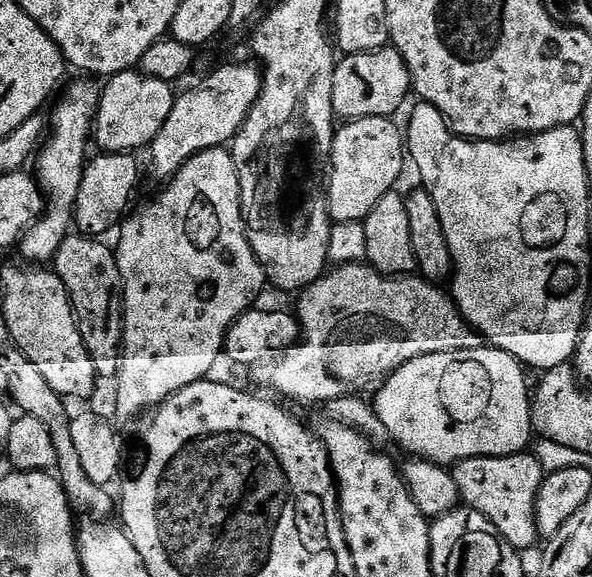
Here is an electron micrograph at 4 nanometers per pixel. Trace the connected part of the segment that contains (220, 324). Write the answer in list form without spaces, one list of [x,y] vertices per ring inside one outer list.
[[[219,147],[200,151],[180,167],[174,176],[165,182],[162,194],[155,199],[151,205],[143,207],[139,213],[131,212],[129,216],[121,222],[120,230],[122,234],[118,237],[116,244],[116,256],[120,275],[122,276],[122,304],[126,306],[126,326],[122,332],[122,366],[118,368],[116,384],[118,384],[118,417],[122,421],[130,421],[133,417],[138,417],[142,412],[153,411],[171,397],[176,391],[188,387],[197,381],[207,380],[214,369],[214,364],[221,358],[224,353],[226,344],[226,333],[230,329],[231,323],[246,312],[255,304],[254,301],[262,293],[262,285],[267,284],[266,272],[263,271],[262,265],[256,259],[252,247],[248,243],[246,234],[246,220],[242,217],[242,181],[236,171],[234,154],[229,148]]]

